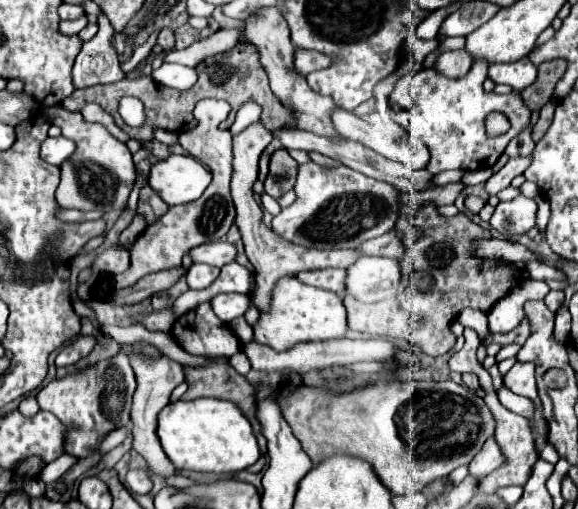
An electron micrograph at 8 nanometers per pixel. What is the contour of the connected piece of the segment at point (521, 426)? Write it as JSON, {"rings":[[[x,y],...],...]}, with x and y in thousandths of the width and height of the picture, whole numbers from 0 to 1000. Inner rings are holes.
{"rings":[[[843,772],[846,776],[846,788],[843,800],[849,804],[853,819],[856,819],[856,862],[863,866],[867,882],[874,886],[874,898],[881,902],[863,925],[856,921],[853,929],[846,929],[843,937],[836,937],[829,945],[829,961],[839,965],[839,969],[853,969],[860,957],[874,957],[874,953],[908,953],[908,945],[915,941],[915,929],[919,929],[919,917],[922,917],[922,906],[929,902],[929,886],[926,886],[926,874],[922,874],[922,843],[919,843],[919,827],[901,819],[901,815],[891,815],[891,811],[881,811],[853,772]]]}

